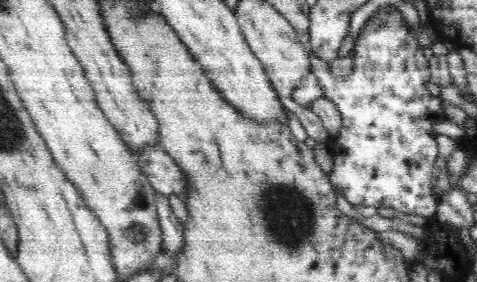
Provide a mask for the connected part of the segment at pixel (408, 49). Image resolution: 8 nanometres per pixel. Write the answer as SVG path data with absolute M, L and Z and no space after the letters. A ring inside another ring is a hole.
M386 4L382 8L378 8L377 12L372 14L372 17L362 26L360 34L358 34L357 41L354 46L354 58L352 74L348 76L334 76L333 73L328 71L326 62L321 58L318 58L313 53L310 54L310 64L311 72L314 77L320 83L322 87L322 92L324 92L324 97L332 99L332 102L336 104L340 114L342 115L342 128L340 132L336 134L332 139L327 142L327 148L332 155L333 168L329 179L334 190L338 194L342 194L352 206L374 206L377 209L380 207L393 208L406 218L412 216L418 221L428 221L432 218L433 214L437 209L437 199L438 196L434 195L434 185L438 185L441 180L440 174L438 173L438 168L434 167L434 162L436 162L436 157L438 156L438 144L436 143L436 136L438 132L434 130L434 126L440 121L445 121L446 115L444 115L444 106L442 105L442 100L436 96L430 94L430 90L427 88L427 84L431 82L431 72L429 69L429 62L423 53L423 49L420 48L418 39L416 39L416 34L411 29L408 29L405 19L396 6L392 4Z

